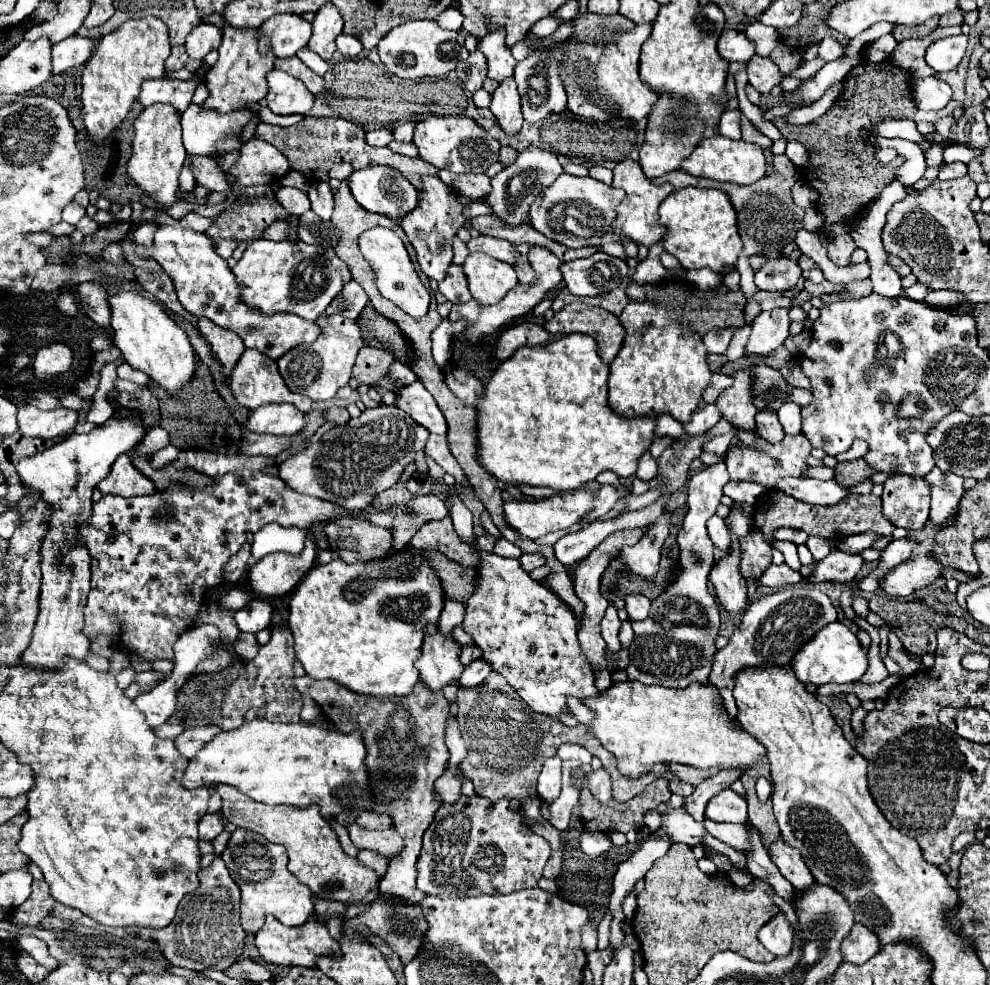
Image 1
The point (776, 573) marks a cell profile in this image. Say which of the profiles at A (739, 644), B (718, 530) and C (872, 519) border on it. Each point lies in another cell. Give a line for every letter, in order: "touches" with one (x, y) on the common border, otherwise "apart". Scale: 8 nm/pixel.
A: touches (793, 585)
B: apart
C: touches (764, 572)

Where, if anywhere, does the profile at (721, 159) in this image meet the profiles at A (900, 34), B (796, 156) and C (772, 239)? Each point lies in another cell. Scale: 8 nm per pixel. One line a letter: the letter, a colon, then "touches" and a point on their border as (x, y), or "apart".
A: apart
B: apart
C: touches (719, 180)

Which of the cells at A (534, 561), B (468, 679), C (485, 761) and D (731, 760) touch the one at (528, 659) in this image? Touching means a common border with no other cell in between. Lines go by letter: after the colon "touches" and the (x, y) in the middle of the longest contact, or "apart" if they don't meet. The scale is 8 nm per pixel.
A: touches (522, 566)
B: touches (489, 662)
C: touches (522, 699)
D: touches (592, 697)

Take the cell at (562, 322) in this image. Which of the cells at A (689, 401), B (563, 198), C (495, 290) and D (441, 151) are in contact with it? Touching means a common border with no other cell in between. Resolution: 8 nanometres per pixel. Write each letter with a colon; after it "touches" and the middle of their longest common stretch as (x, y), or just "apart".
A: touches (623, 338)
B: apart
C: apart
D: apart

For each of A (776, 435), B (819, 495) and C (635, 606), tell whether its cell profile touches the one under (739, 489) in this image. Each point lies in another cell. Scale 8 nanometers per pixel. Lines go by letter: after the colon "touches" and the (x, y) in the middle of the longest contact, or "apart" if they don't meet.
A: apart
B: apart
C: apart

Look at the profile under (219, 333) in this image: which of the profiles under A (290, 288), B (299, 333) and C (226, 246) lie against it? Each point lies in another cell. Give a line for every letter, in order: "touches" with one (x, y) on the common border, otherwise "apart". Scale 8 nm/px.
A: apart
B: touches (224, 328)
C: apart

